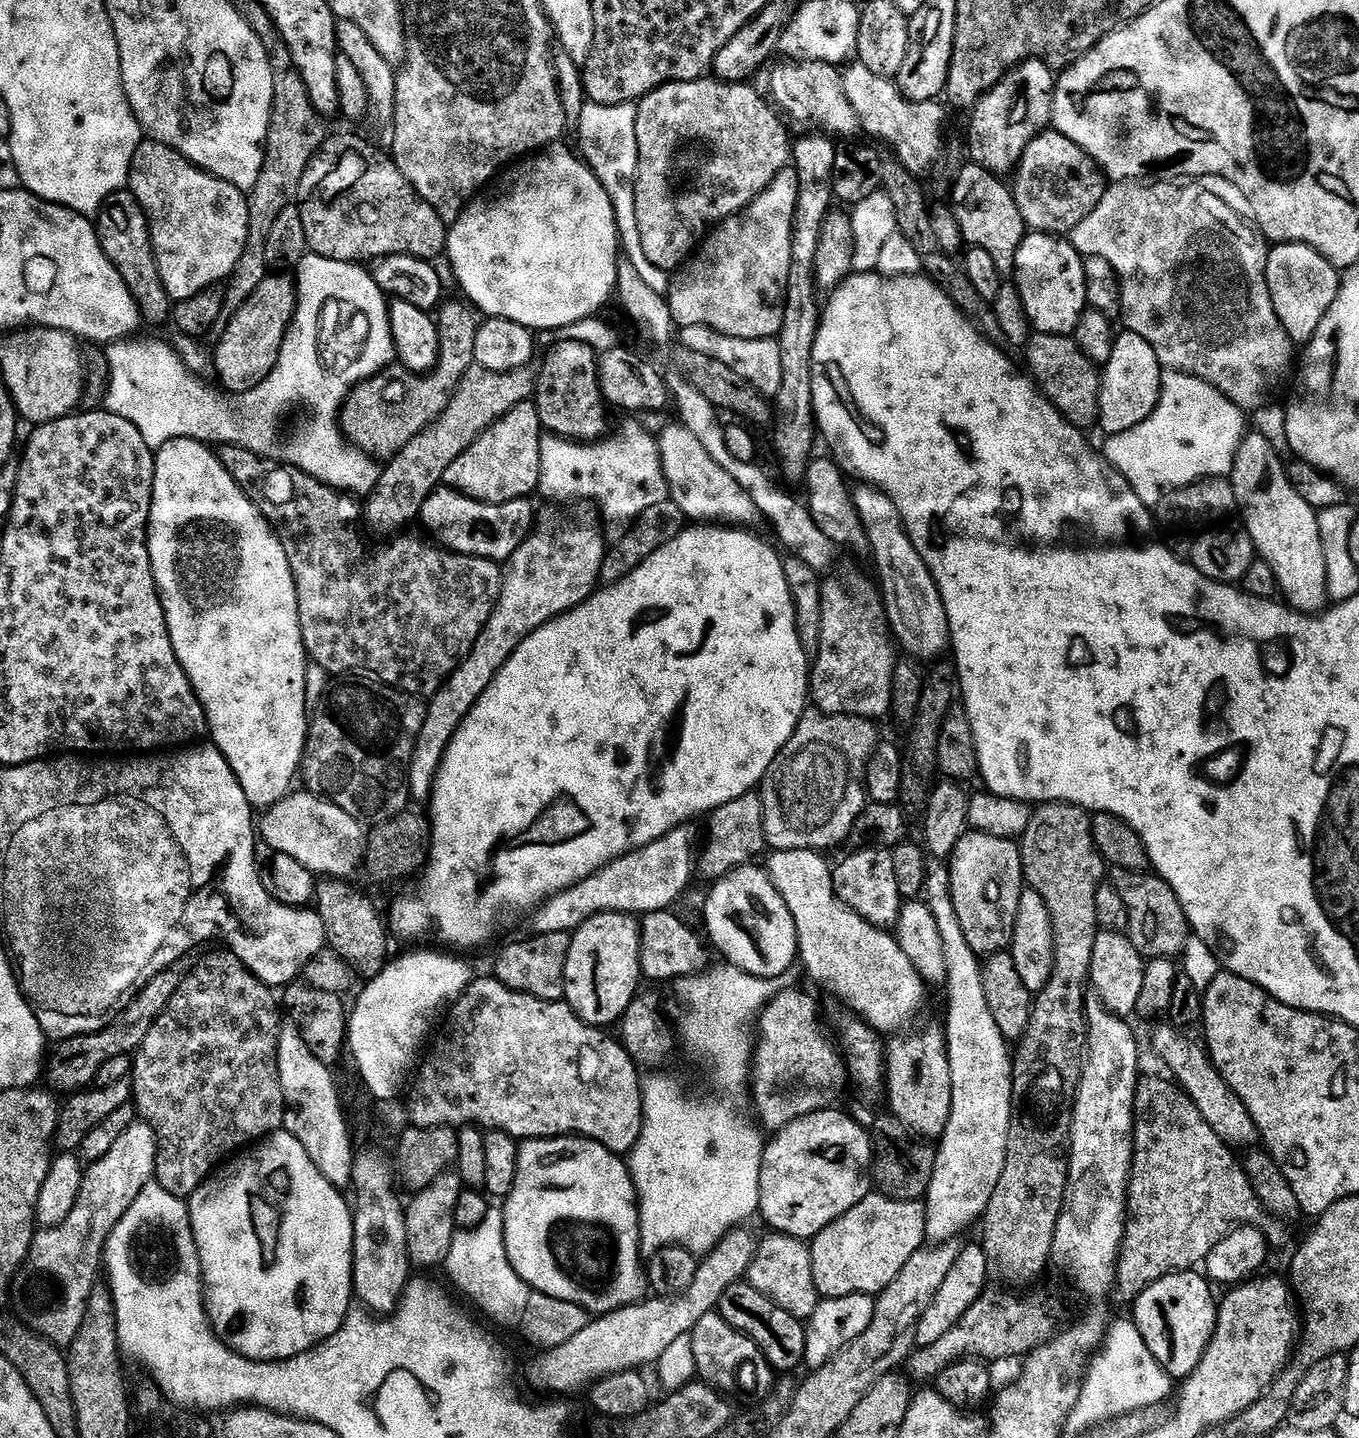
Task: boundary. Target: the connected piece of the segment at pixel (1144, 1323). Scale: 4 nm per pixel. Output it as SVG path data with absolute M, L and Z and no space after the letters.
M1199 1271L1175 1272L1151 1284L1134 1301L1136 1329L1142 1334L1150 1354L1154 1354L1156 1361L1173 1378L1191 1376L1202 1362L1208 1343L1212 1341L1218 1300L1212 1297L1211 1287L1213 1285Z

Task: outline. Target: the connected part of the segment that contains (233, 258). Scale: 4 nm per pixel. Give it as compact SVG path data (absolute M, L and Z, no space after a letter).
M137 155L128 173L127 187L132 188L131 199L140 207L148 220L148 233L152 239L152 252L156 256L160 281L164 284L169 297L176 302L193 300L207 293L211 284L227 281L242 258L242 250L248 241L248 217L243 211L231 212L228 208L216 204L216 200L204 189L201 177L190 170L187 163L179 159L167 160L164 156Z

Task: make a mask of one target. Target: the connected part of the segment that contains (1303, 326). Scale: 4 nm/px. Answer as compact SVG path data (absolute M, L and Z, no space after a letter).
M1277 244L1267 253L1262 280L1266 288L1268 284L1271 311L1274 316L1276 311L1275 319L1284 329L1284 335L1293 345L1304 346L1318 330L1326 310L1330 310L1342 276L1324 256L1306 244Z

